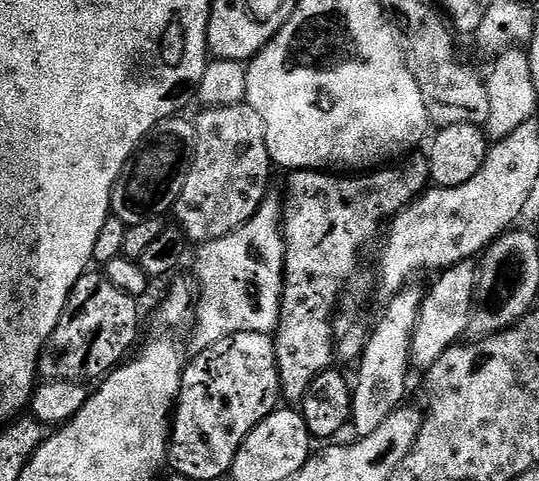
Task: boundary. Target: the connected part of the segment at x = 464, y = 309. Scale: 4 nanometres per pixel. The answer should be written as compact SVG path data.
M474 262L449 267L436 279L439 280L432 285L431 292L428 295L426 292L422 298L417 325L411 338L411 362L420 369L432 367L441 353L448 351L468 334L471 313L477 306L477 267Z

